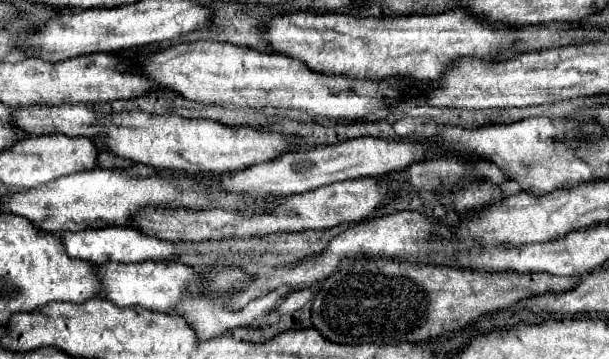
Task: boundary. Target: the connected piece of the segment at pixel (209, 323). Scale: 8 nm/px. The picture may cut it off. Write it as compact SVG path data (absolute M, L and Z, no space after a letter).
M276 289L260 299L250 301L242 311L232 311L218 301L210 301L208 295L198 297L198 299L194 297L194 303L186 301L186 305L182 305L182 309L178 309L178 313L186 321L190 321L190 325L194 325L194 331L198 337L210 339L224 331L232 331L236 327L256 325L256 321L260 317L264 317L276 309L276 305L284 293L288 293L288 289Z

